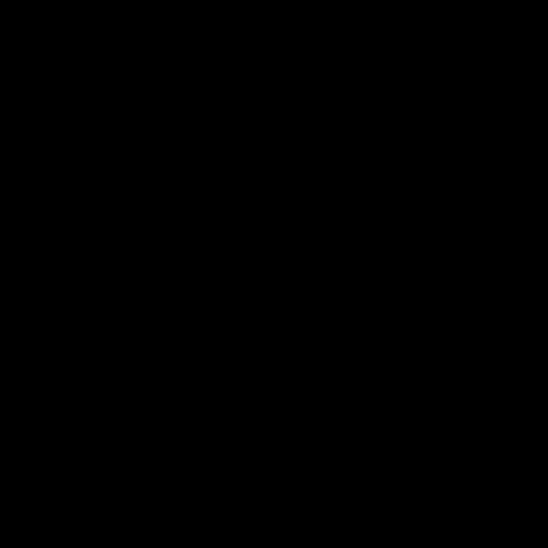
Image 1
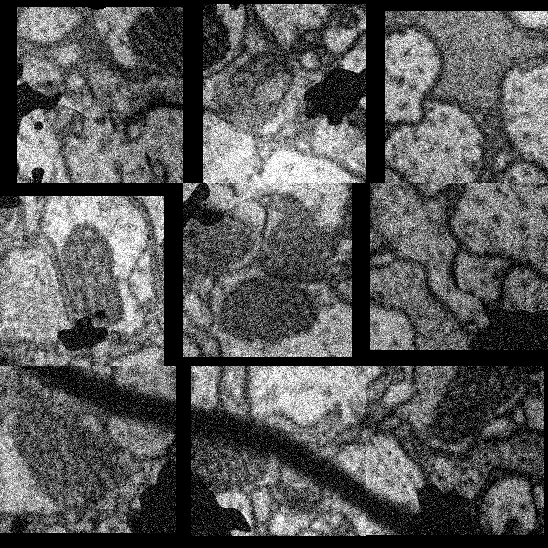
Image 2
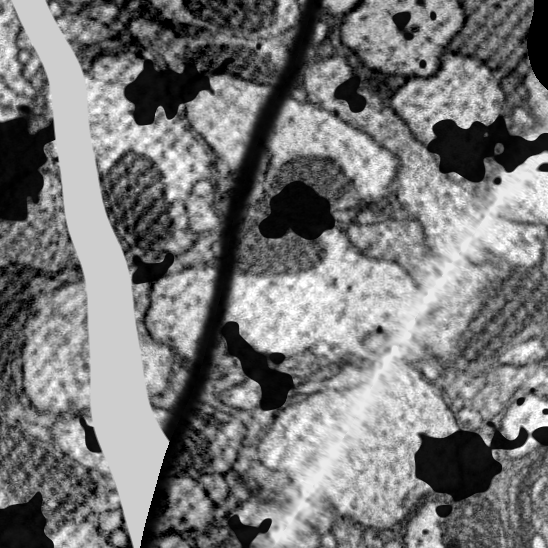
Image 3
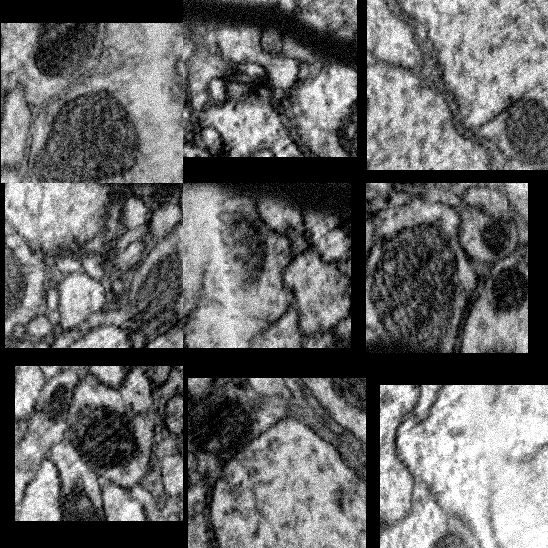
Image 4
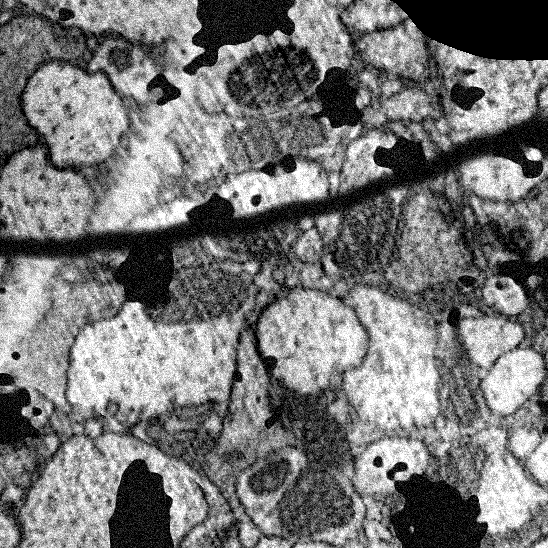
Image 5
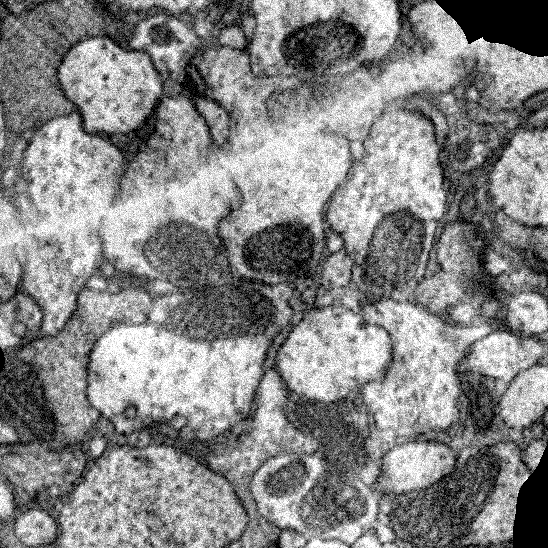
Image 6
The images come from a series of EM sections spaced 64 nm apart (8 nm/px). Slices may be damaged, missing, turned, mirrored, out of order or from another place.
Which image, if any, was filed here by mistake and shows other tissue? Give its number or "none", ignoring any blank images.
4

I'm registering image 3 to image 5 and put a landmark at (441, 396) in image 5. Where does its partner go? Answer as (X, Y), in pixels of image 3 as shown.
(21, 376)

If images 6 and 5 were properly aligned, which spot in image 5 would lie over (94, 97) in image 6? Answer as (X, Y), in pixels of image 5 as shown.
(56, 128)

